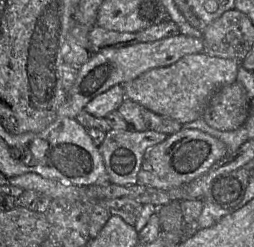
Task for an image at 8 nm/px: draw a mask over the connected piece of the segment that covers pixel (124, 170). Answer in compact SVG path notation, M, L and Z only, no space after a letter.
M130 128L106 132L98 148L109 182L118 186L137 184L137 174L145 152L166 138L166 134L156 131L138 132Z

